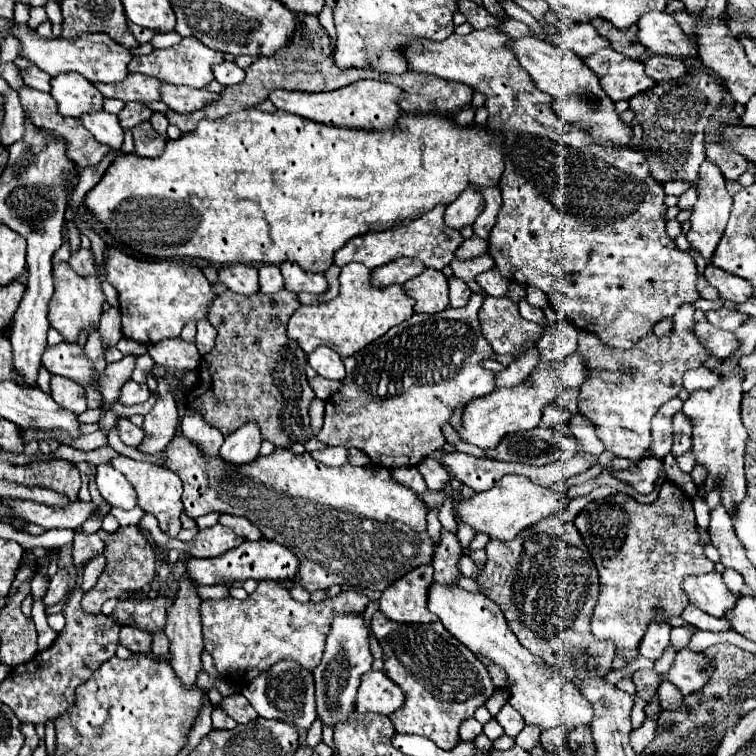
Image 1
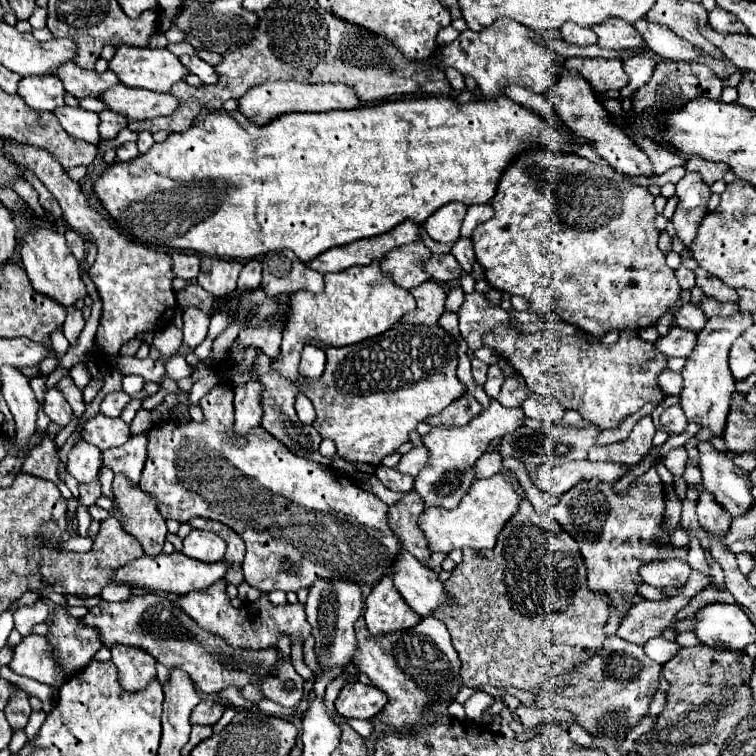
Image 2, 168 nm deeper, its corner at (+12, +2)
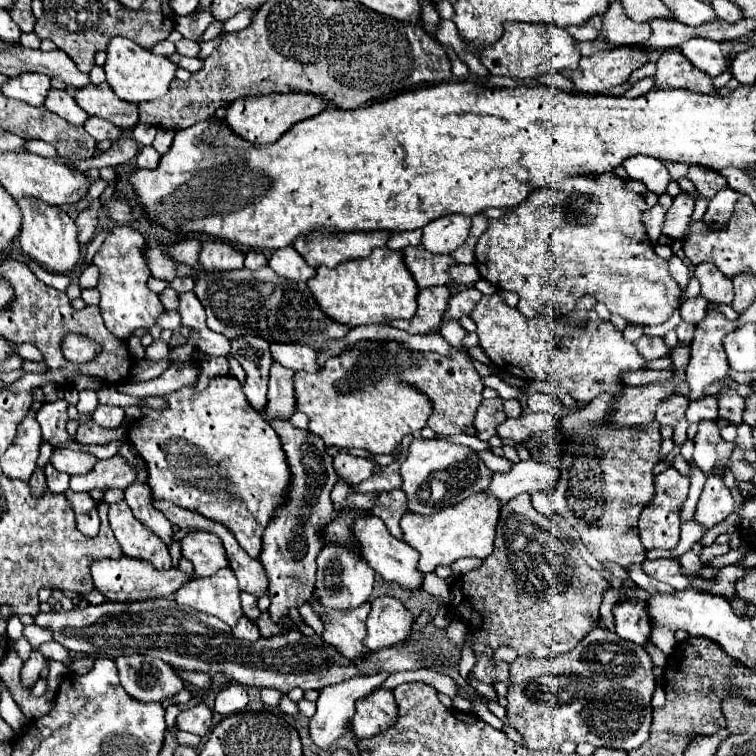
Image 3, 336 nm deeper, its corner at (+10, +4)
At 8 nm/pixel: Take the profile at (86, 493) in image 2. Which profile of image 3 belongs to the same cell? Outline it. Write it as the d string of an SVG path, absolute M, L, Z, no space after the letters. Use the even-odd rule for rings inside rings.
M116 454L114 458L97 462L96 466L82 476L70 477L70 489L74 492L89 492L94 488L120 488L124 490L134 482L136 474L130 470L126 460Z

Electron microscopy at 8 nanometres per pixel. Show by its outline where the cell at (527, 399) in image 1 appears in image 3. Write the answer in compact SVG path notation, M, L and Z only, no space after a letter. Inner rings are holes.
M414 438L408 456L400 466L402 490L408 496L408 512L412 514L436 514L444 508L450 508L472 494L482 492L490 484L490 470L482 464L474 450L450 444L446 440L426 440Z

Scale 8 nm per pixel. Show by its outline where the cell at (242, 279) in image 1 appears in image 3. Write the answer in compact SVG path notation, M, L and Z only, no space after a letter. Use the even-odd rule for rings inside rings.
M212 240L202 246L200 264L206 270L238 270L244 266L244 254L224 240Z

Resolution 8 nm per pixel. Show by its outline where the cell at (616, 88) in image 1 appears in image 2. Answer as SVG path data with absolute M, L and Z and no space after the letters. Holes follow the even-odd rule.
M568 58L564 68L578 70L596 92L604 94L608 90L622 90L628 84L628 76L624 76L622 60L606 60L606 58Z

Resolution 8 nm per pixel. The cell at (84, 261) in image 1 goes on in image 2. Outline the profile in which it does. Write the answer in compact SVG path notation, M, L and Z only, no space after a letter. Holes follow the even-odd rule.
M66 230L66 244L68 244L70 252L74 254L74 258L78 262L84 262L84 258L86 258L86 242L84 242L84 238L74 230Z

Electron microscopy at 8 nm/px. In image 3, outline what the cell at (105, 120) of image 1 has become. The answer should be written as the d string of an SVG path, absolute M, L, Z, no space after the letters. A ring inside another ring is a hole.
M52 88L50 94L46 96L44 106L46 106L46 110L58 114L60 118L64 118L64 120L68 120L70 124L76 124L76 126L84 126L84 122L88 120L86 112L82 108L78 108L74 98L66 90Z

